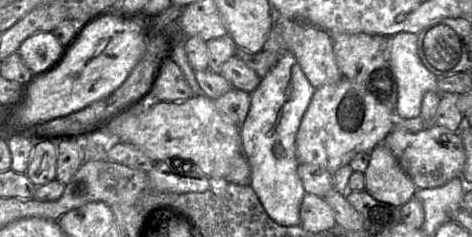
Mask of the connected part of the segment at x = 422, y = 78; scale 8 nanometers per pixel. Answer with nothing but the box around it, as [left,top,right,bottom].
[388,32,438,119]

